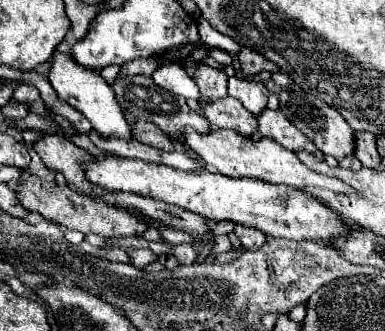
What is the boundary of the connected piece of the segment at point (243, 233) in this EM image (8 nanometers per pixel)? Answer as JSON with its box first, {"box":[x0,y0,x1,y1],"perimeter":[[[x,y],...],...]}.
{"box":[235,226,265,250],"perimeter":[[[235,226],[235,234],[241,240],[245,250],[257,250],[265,244],[265,234],[259,232],[257,228],[247,228],[247,226]]]}

